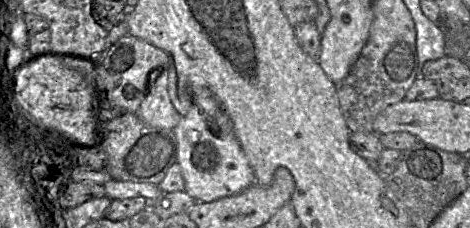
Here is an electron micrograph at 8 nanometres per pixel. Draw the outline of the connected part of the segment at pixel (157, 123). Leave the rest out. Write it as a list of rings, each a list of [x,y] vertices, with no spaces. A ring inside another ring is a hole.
[[[167,70],[150,82],[136,114],[153,127],[173,130],[179,123],[181,116],[174,108],[167,90]]]

